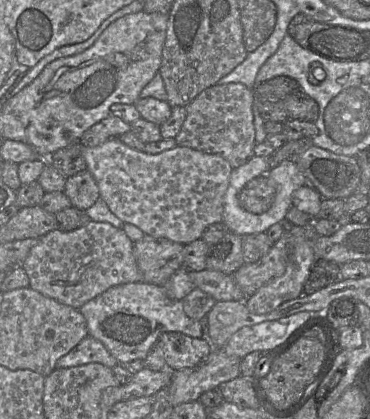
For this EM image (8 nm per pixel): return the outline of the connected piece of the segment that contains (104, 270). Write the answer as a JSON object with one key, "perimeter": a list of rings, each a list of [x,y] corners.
{"perimeter":[[[92,220],[78,229],[61,231],[57,228],[38,238],[21,267],[29,277],[30,288],[75,309],[109,288],[142,282],[133,242],[123,229]]]}

